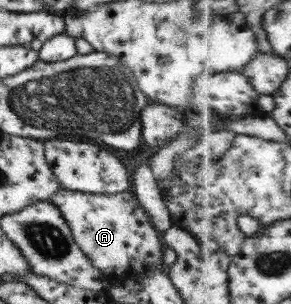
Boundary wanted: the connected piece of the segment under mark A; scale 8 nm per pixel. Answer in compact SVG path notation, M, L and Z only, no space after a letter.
M60 188L49 201L53 202L61 210L61 215L71 229L75 243L83 250L83 253L87 254L91 264L99 271L105 273L110 279L124 277L128 274L135 276L137 273L142 273L152 266L161 265L164 248L161 233L155 230L150 217L141 207L134 192L129 189L118 194L91 194Z

